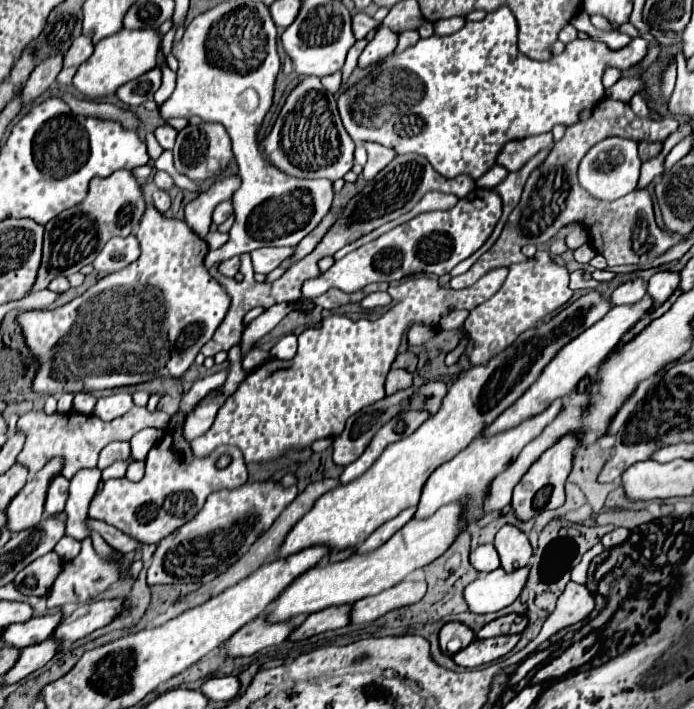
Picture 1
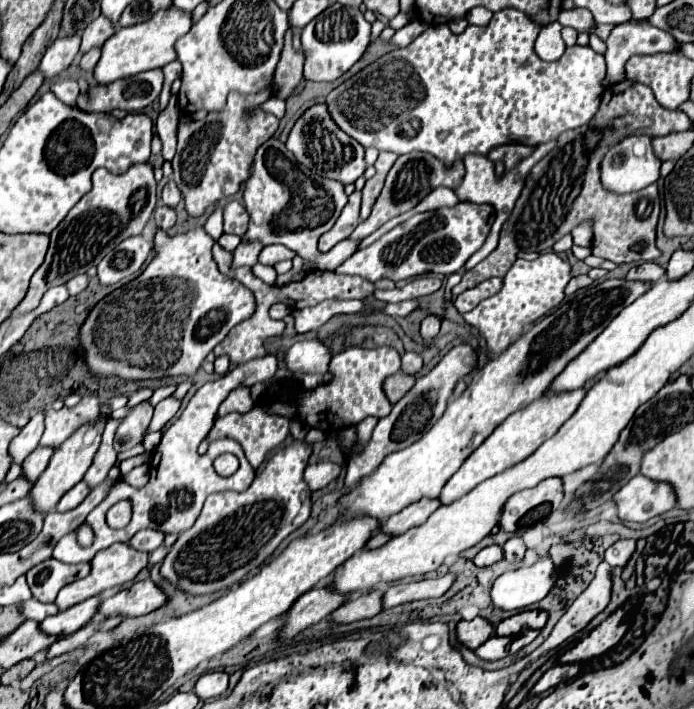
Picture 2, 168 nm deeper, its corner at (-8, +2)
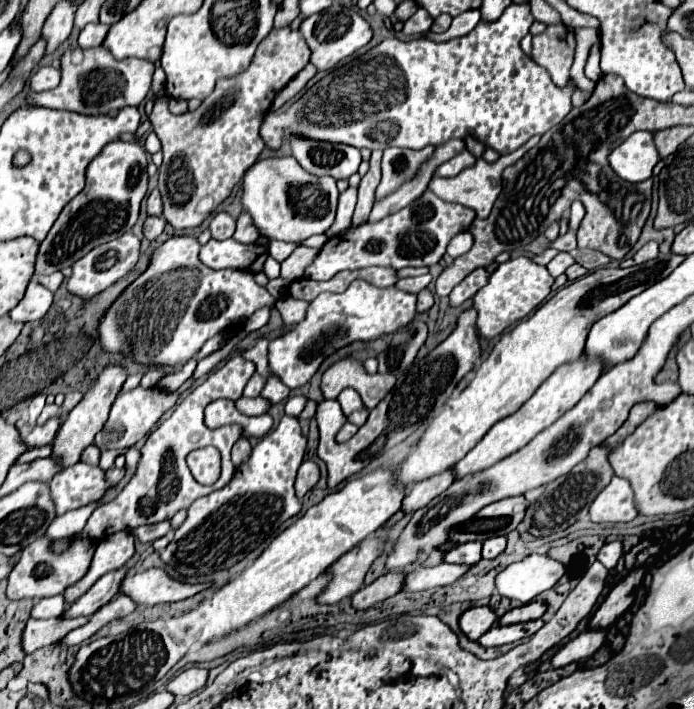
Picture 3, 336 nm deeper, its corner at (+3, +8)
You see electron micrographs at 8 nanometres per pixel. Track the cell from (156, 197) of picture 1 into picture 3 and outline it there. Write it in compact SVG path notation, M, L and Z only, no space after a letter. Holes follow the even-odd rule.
M147 216L145 226L143 226L143 234L147 240L155 240L165 226L165 218L163 216Z

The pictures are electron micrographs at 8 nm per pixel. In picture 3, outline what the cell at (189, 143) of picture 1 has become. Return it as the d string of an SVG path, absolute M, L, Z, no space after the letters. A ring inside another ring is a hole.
M271 30L269 38L257 48L251 66L239 76L217 80L215 90L195 112L171 114L167 98L155 98L149 118L163 144L159 190L163 196L163 216L173 228L199 226L231 194L245 170L265 148L259 130L273 98L305 68L309 56L311 50L299 30Z

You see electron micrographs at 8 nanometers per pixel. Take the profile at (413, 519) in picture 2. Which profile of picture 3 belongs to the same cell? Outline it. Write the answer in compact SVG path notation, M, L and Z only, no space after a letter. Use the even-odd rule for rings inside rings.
M445 470L445 472L441 472L441 474L433 476L433 478L427 478L427 480L423 480L423 482L413 484L413 486L407 490L405 498L403 498L401 512L403 512L403 514L413 514L415 510L427 506L427 504L429 504L433 498L437 498L453 480L455 480L453 472L451 472L451 470Z

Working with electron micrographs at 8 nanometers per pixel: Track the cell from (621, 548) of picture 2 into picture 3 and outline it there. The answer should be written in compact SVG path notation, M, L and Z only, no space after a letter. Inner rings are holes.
M615 540L615 542L607 542L607 544L599 550L597 560L599 560L605 568L611 570L611 568L617 564L617 560L621 558L621 554L623 554L623 544L621 544L619 540Z

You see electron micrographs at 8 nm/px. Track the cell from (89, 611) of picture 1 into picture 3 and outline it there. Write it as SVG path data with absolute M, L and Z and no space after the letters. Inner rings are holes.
M151 568L133 576L125 576L119 592L131 596L139 608L147 608L163 602L185 600L199 590L205 590L207 586L209 584L183 584L169 578L161 568Z

